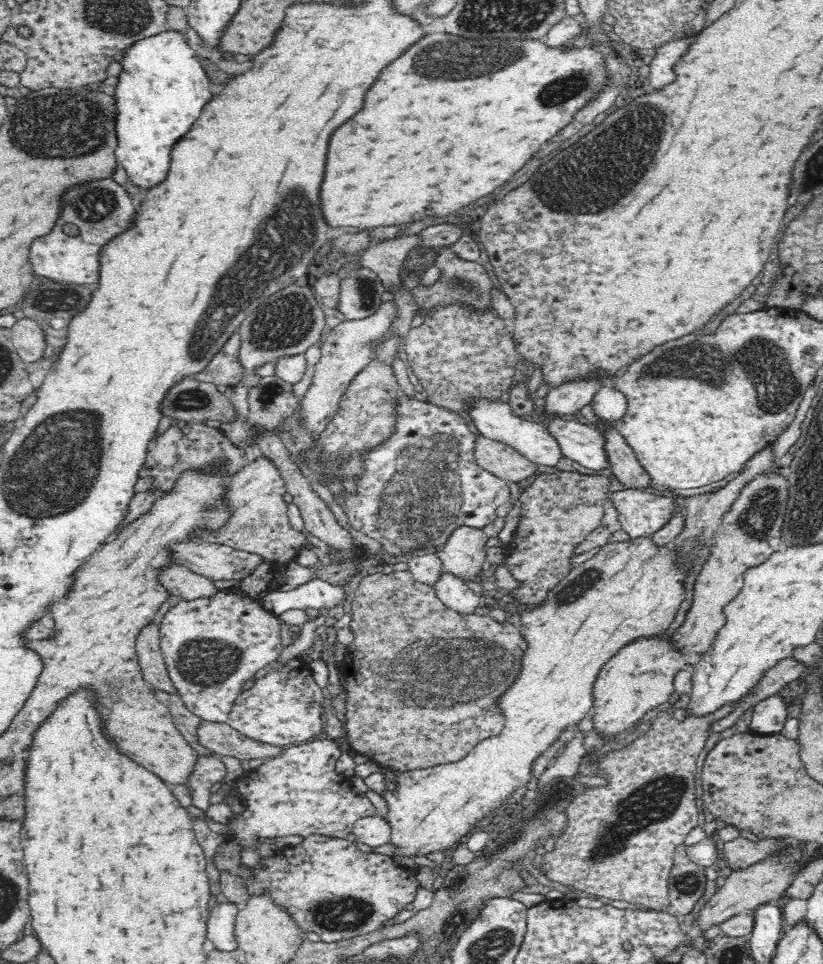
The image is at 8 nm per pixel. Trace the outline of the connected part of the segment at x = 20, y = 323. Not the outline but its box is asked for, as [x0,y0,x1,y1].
[10,317,47,362]

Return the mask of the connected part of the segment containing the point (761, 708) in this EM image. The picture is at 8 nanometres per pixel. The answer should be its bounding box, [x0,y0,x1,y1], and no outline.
[749,695,788,735]

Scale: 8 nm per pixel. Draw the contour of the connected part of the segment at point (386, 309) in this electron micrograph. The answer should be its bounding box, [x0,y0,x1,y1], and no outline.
[298,301,395,437]

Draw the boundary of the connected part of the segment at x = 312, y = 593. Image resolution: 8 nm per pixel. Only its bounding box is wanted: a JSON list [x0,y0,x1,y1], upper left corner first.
[261,580,348,615]

